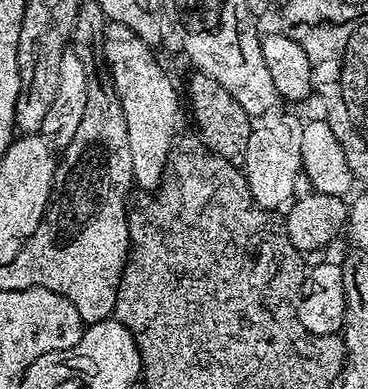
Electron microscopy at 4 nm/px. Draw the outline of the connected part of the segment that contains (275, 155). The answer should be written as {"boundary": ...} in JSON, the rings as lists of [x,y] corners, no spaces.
{"boundary":[[[283,115],[263,127],[256,126],[249,137],[246,152],[243,154],[241,165],[249,185],[251,196],[259,205],[267,210],[278,210],[279,206],[286,206],[296,194],[297,177],[302,172],[303,158],[301,157],[301,137],[303,136],[302,118],[295,115]]]}

